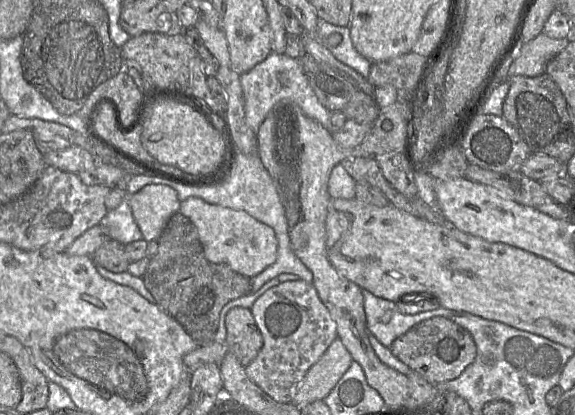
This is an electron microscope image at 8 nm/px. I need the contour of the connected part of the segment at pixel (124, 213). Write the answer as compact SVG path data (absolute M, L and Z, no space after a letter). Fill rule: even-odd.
M124 196L120 205L108 210L100 223L107 231L110 239L123 245L143 239L130 206L130 196Z

